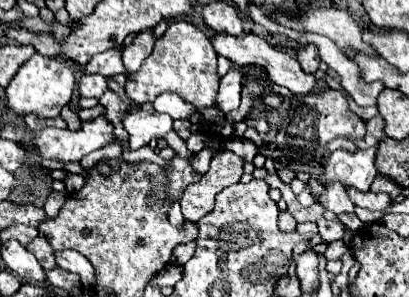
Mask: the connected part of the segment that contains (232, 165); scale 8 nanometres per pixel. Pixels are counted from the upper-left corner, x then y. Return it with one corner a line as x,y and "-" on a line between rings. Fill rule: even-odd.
221,150
213,156
211,168
207,174
203,174
201,182
191,184
185,188
181,198
181,212
185,220
199,222
205,214
209,214
215,208
215,196
231,186
237,184
243,176
243,158
235,156
229,150

